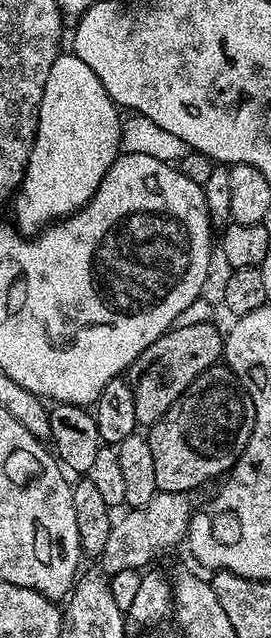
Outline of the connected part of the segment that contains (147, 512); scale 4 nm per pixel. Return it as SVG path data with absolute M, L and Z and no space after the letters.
M157 492L150 503L135 506L126 515L113 522L106 546L98 558L101 576L111 577L118 571L145 568L154 557L174 546L187 536L189 523L192 521L193 498L186 493Z

